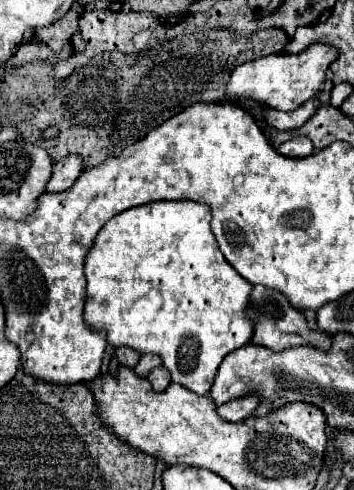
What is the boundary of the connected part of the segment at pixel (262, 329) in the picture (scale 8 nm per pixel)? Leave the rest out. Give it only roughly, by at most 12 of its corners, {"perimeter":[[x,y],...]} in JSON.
{"perimeter":[[253,286],[253,344],[269,350],[313,346],[331,338],[307,328],[303,312],[265,286]]}

